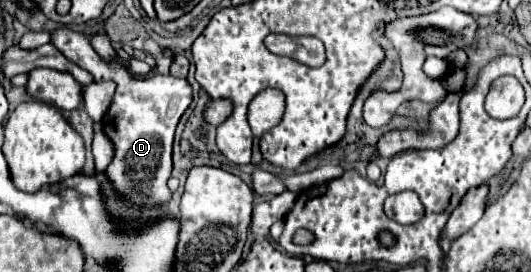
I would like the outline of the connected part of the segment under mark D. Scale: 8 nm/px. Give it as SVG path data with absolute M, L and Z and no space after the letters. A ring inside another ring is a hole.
M67 27L51 31L51 43L73 63L83 67L93 75L95 81L115 81L117 91L109 111L103 117L103 131L115 147L115 157L105 169L105 177L111 183L113 191L127 199L139 211L159 207L171 201L171 191L167 179L171 177L171 149L173 135L181 115L193 101L191 85L187 79L177 79L173 75L151 75L135 77L123 65L107 65L99 53L93 49L87 35L77 33ZM155 169L159 171L155 175Z

